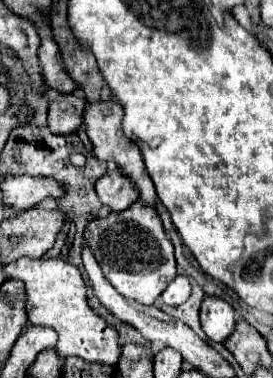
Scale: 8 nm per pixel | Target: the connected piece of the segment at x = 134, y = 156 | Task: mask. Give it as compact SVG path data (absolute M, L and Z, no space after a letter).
M109 98L109 100L103 100L103 102L95 102L95 104L87 104L85 106L85 128L87 128L87 136L93 144L93 152L99 160L105 160L105 162L117 162L117 166L135 182L135 186L139 188L139 196L141 196L141 202L153 206L155 204L155 186L153 186L153 180L149 178L147 170L145 170L145 162L143 162L143 156L141 156L141 150L139 146L129 140L123 130L121 130L121 120L123 120L123 106L119 106L119 102L115 102L115 98Z

